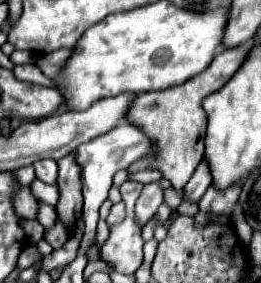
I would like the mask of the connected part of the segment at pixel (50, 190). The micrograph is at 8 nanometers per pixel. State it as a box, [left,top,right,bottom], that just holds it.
[32,178,58,206]

